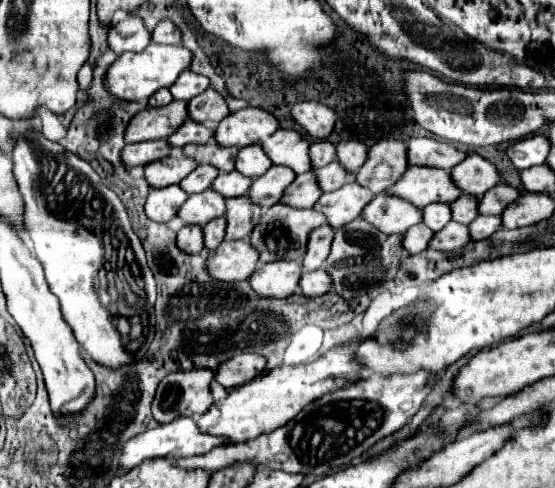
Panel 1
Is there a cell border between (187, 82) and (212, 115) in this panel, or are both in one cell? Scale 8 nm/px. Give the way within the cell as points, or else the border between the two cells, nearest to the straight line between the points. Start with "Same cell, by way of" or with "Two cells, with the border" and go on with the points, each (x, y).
Two cells, with the border (187, 102), (190, 101), (190, 99), (197, 97), (200, 93), (206, 91), (206, 89), (208, 89), (208, 87), (210, 86)

